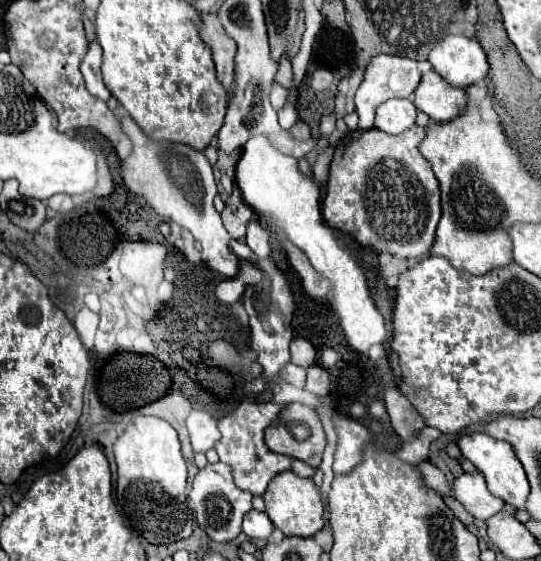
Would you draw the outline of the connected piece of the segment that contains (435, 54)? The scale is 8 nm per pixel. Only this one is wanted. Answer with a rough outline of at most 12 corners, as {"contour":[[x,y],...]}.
{"contour":[[445,35],[429,53],[453,87],[485,79],[489,63],[477,39]]}

